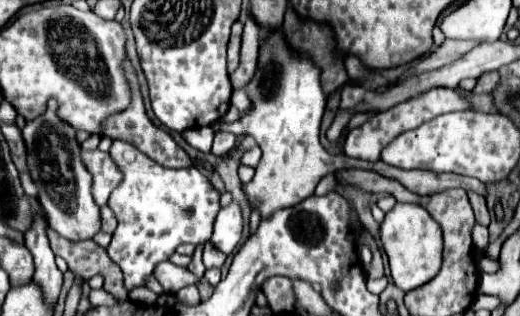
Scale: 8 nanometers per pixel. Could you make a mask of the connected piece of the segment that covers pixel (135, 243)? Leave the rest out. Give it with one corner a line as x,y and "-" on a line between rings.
113,141
109,153
123,179
107,203
119,221
107,253
121,267
125,289
131,291
145,287
155,267
169,261
181,243
199,245
211,239
213,223
221,209
221,193
195,165
183,169
163,167
125,141

